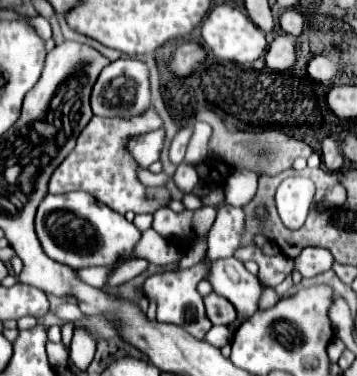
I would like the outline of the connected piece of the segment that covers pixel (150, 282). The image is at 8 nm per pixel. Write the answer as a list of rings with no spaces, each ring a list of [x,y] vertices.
[[[203,263],[191,267],[191,269],[171,269],[171,271],[163,271],[157,273],[153,277],[149,277],[143,283],[143,291],[147,293],[149,299],[157,301],[157,321],[163,323],[175,323],[185,327],[187,333],[191,333],[195,339],[205,339],[207,331],[213,327],[213,323],[209,321],[207,313],[205,313],[205,305],[203,305],[203,297],[197,293],[195,285],[205,279],[207,269]]]

